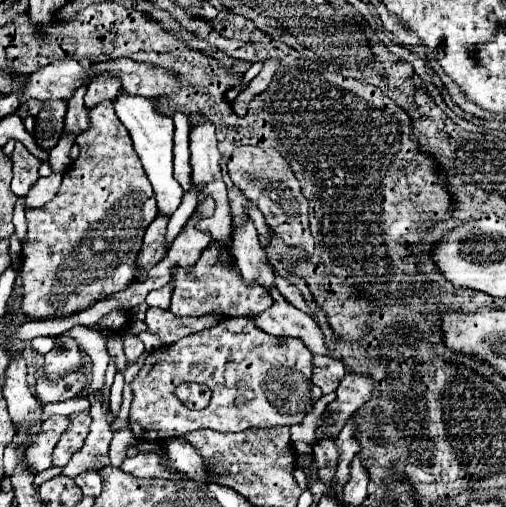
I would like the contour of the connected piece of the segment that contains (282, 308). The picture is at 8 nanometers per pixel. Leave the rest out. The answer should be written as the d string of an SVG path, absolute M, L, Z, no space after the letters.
M280 293L272 295L274 305L266 309L266 313L250 315L258 329L276 335L276 337L298 337L314 355L328 355L330 350L326 347L321 329L308 315L292 307L284 301Z

